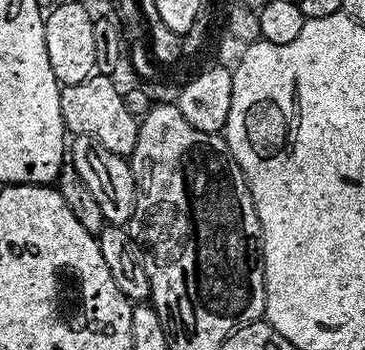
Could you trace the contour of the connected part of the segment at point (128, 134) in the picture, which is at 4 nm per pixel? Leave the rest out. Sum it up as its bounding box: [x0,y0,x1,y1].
[59,75,140,158]

